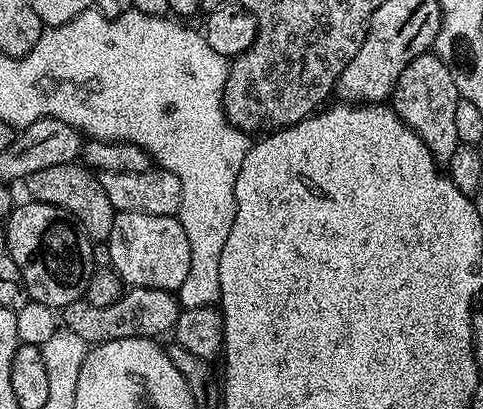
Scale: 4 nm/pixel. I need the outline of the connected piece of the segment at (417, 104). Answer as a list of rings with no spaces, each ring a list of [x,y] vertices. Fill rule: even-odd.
[[[434,53],[418,55],[407,66],[405,73],[397,81],[395,91],[391,94],[389,103],[399,114],[406,127],[411,127],[425,141],[431,156],[436,163],[446,165],[455,155],[455,150],[461,147],[457,137],[456,110],[457,101],[461,98],[457,85],[449,73],[449,69]]]

